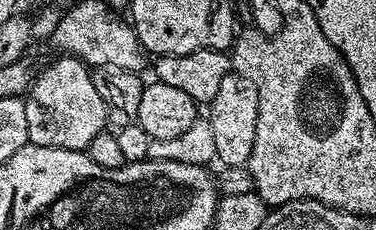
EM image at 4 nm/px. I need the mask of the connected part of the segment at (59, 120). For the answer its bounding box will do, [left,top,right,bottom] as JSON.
[24,57,107,152]

